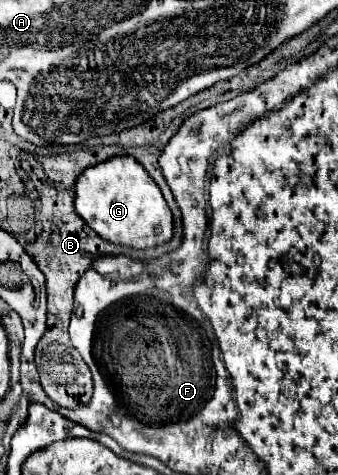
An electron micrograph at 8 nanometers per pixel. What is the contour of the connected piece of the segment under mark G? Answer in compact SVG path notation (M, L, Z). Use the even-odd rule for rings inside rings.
M111 157L85 169L75 183L75 211L101 239L115 245L151 249L173 237L173 213L157 183L133 157Z

